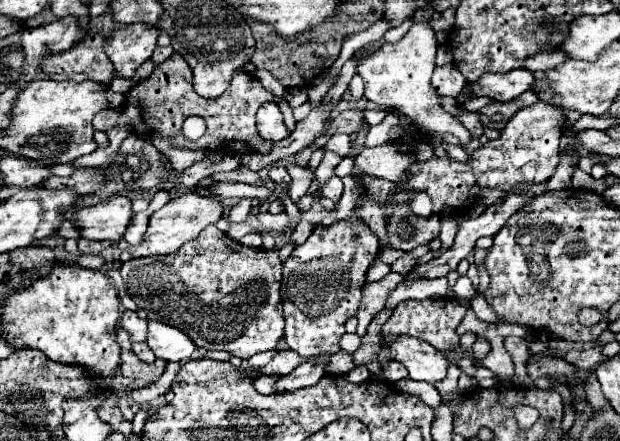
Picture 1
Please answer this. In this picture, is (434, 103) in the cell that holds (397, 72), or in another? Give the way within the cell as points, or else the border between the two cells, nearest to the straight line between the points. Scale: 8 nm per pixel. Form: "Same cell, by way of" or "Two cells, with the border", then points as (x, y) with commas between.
Same cell, by way of (415, 91)

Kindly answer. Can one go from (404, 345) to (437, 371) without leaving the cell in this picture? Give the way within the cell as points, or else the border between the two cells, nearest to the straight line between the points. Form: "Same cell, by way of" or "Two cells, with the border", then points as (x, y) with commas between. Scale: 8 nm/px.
Same cell, by way of (428, 362)

